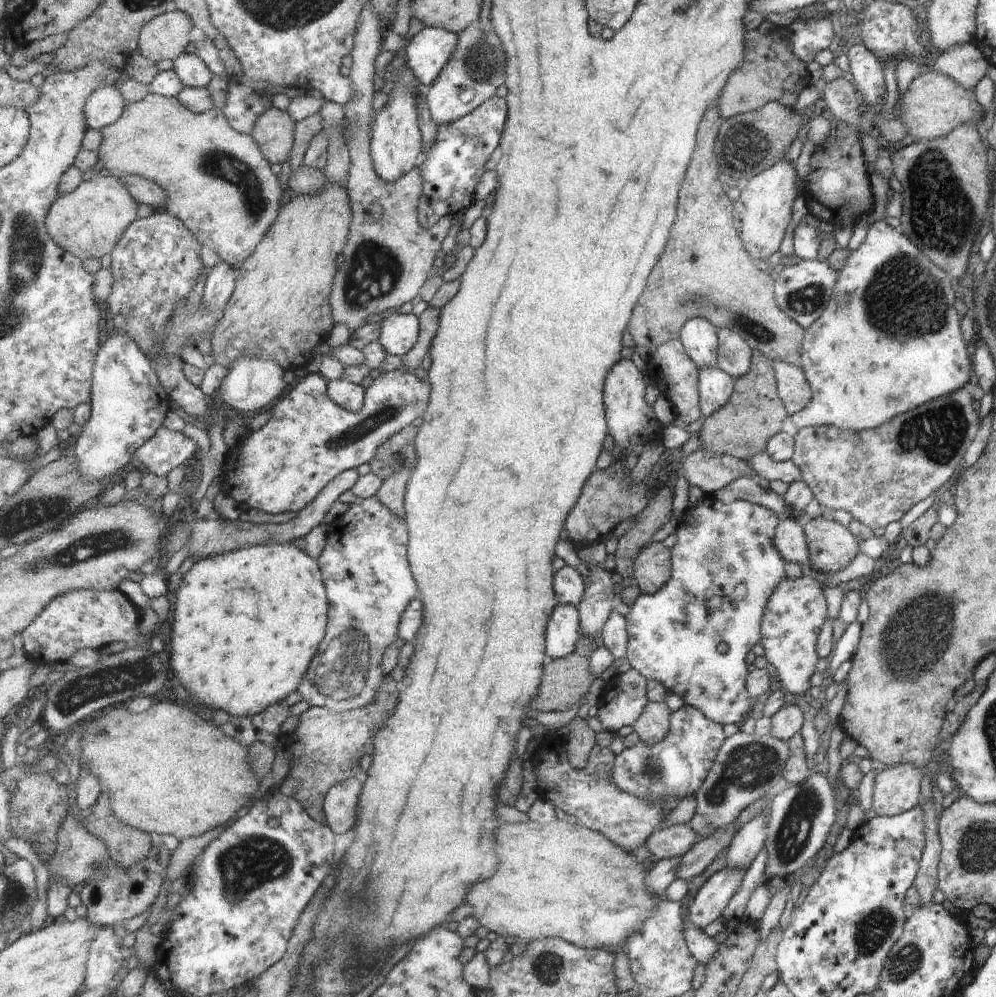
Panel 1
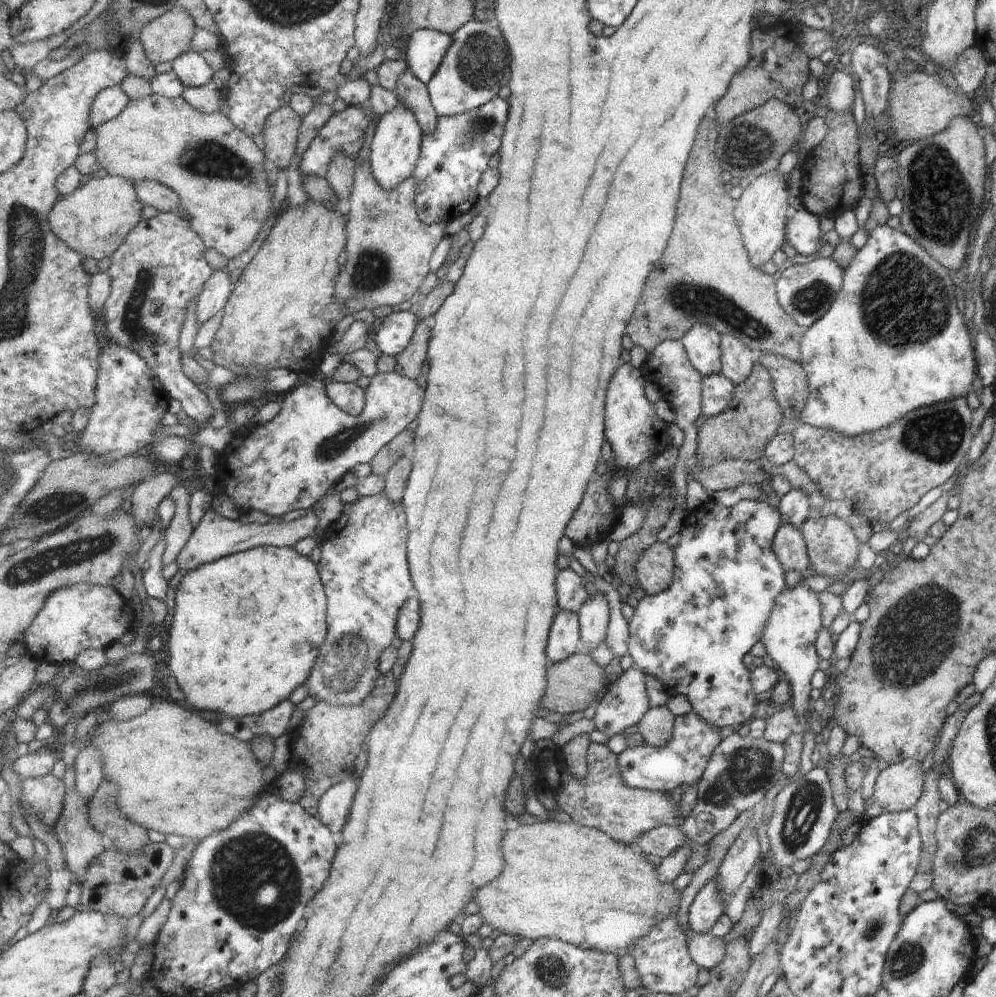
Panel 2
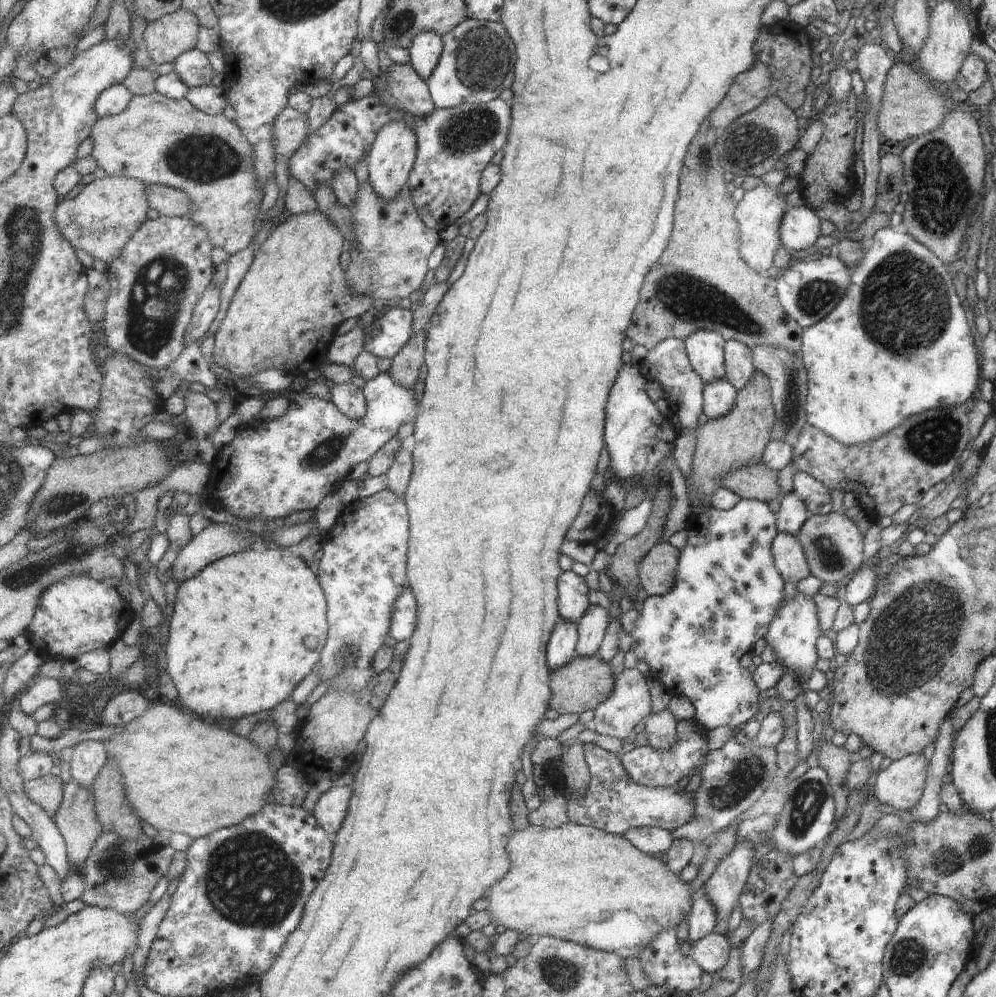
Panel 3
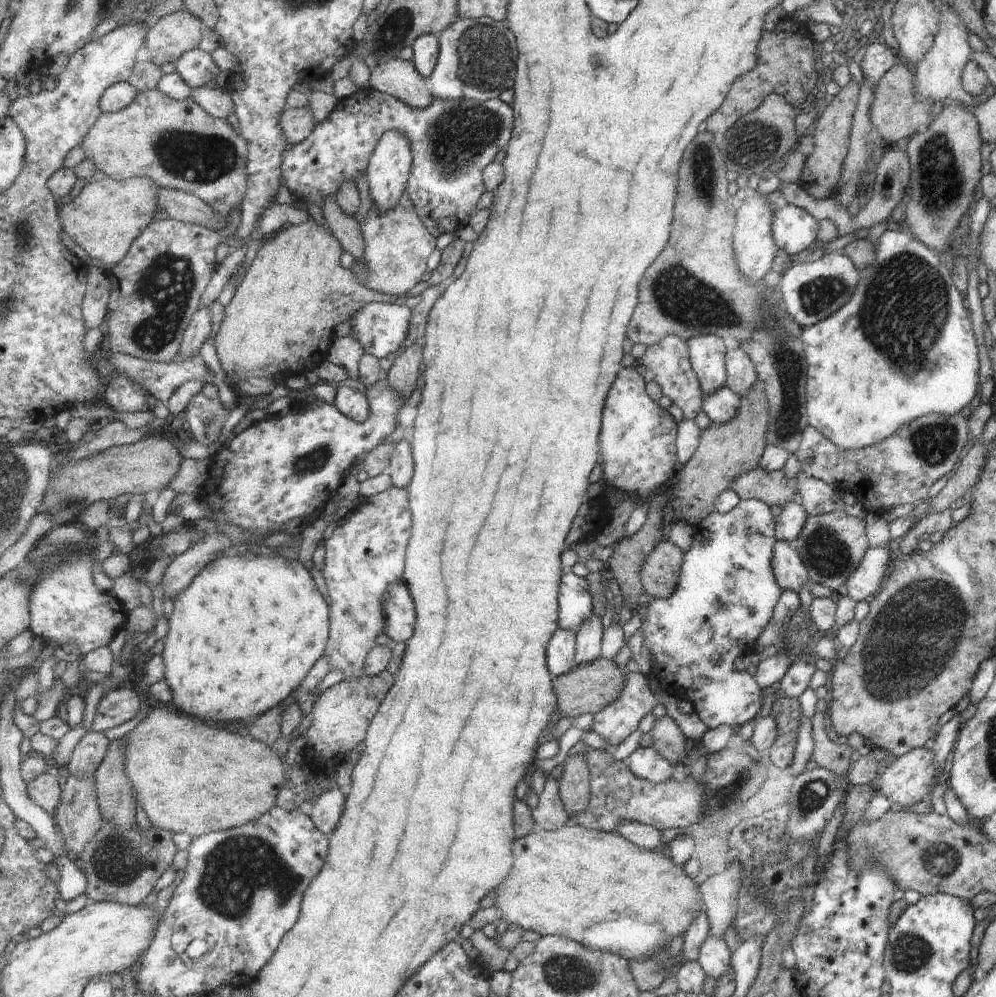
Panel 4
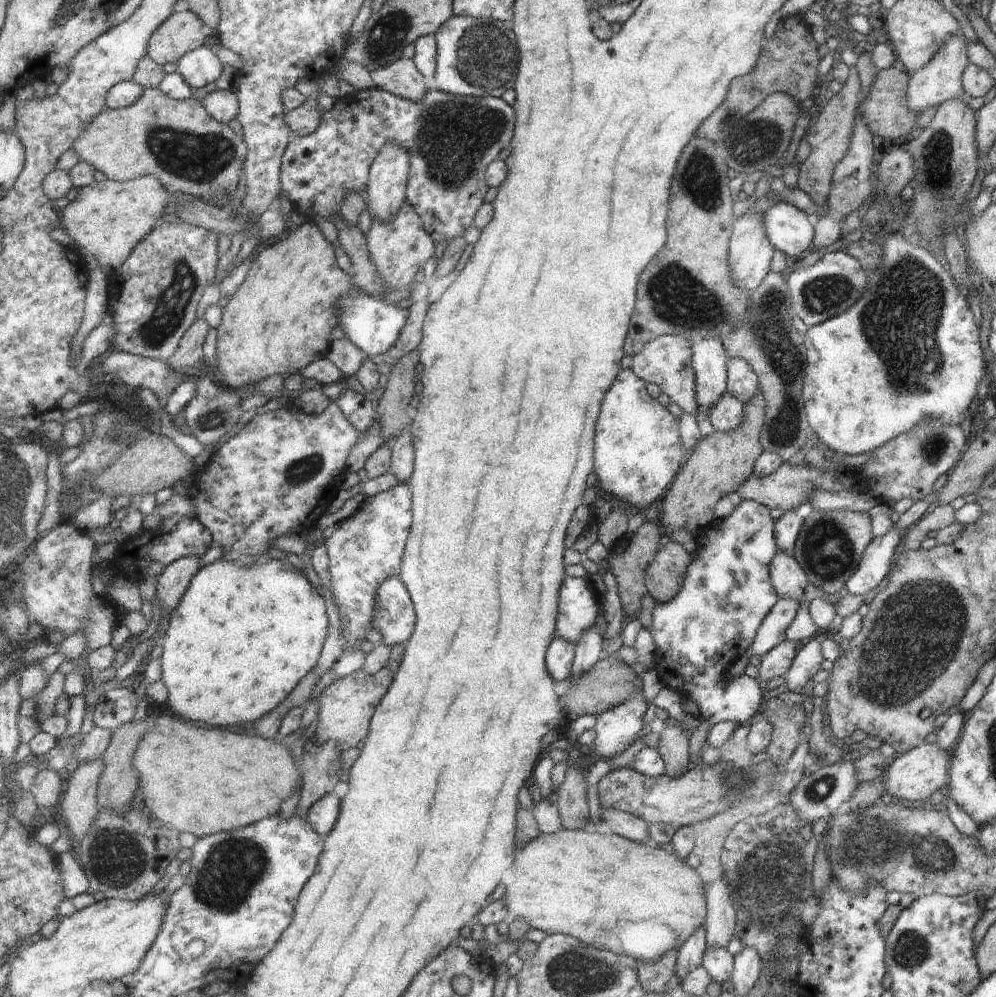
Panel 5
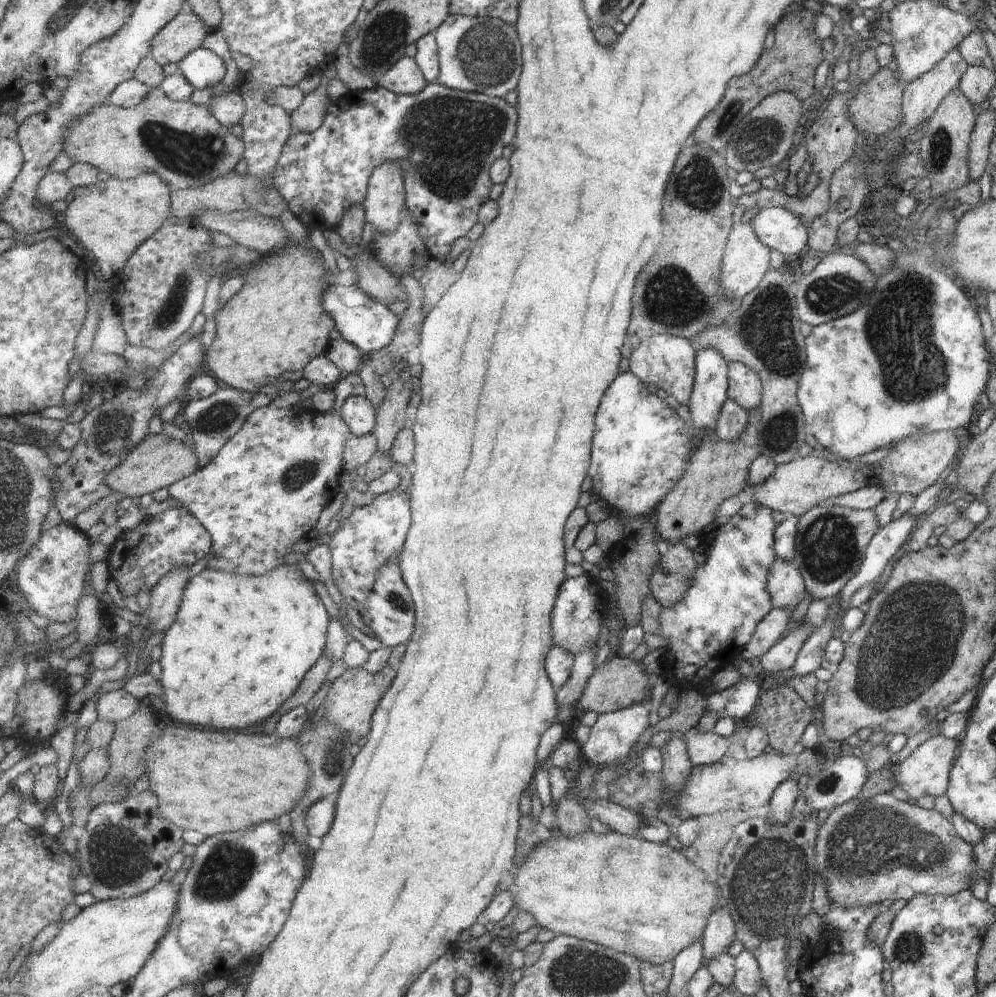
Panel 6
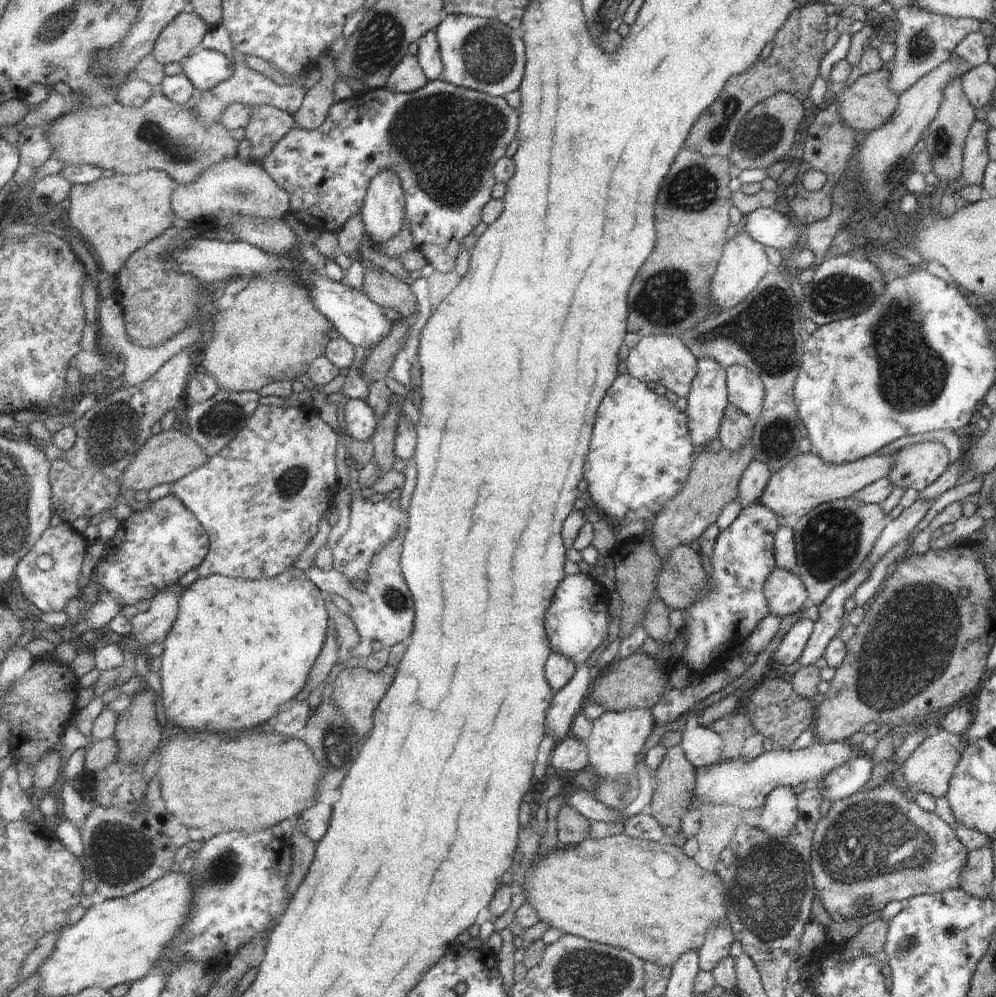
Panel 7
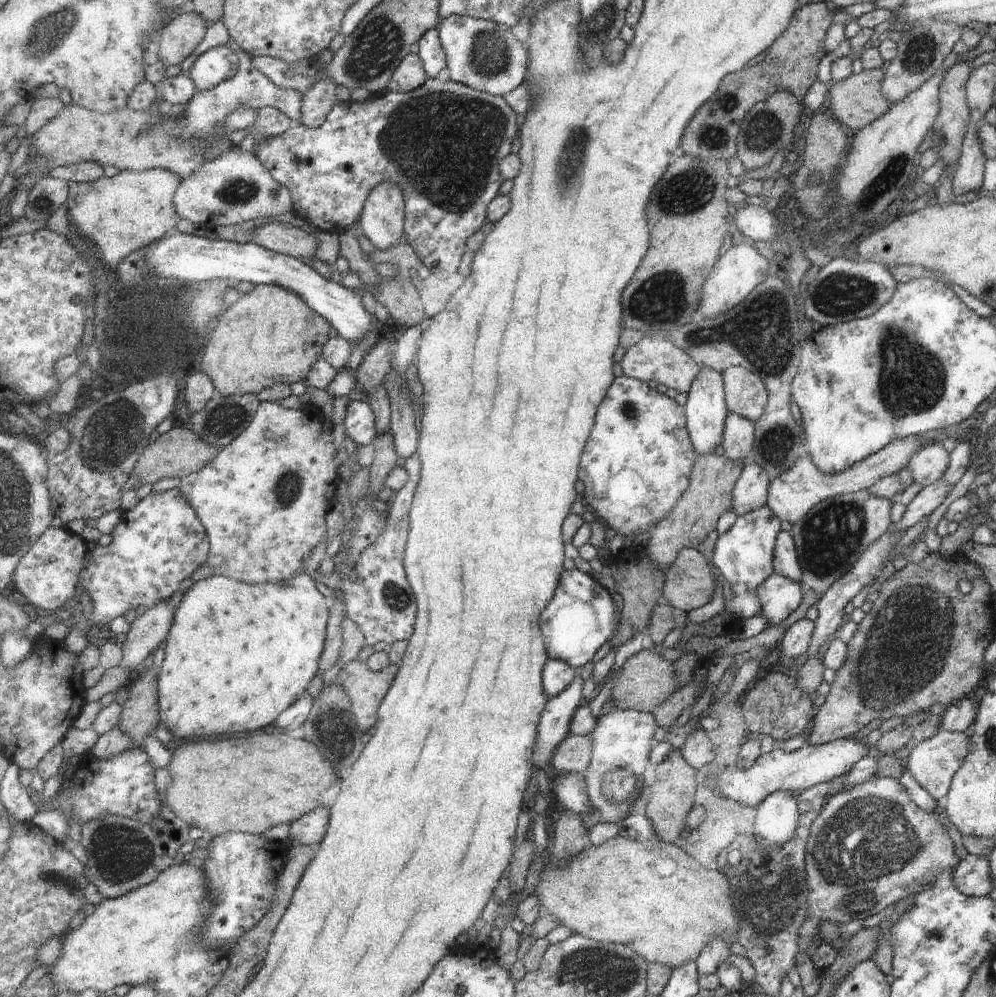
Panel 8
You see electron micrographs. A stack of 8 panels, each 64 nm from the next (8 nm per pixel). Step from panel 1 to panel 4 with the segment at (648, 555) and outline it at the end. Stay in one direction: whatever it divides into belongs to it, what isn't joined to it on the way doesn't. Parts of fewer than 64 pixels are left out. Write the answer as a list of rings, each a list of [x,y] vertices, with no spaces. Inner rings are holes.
[[[665,537],[648,556],[642,568],[641,576],[645,592],[649,593],[653,599],[669,598],[680,582],[684,560],[683,550],[667,541]]]

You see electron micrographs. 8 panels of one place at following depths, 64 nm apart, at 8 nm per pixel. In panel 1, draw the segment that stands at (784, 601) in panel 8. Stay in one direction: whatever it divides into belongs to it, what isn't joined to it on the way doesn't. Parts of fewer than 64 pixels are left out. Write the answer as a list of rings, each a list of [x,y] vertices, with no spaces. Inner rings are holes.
[[[793,517],[779,518],[774,531],[773,546],[784,562],[793,562],[808,569],[809,556],[801,523],[802,521]]]

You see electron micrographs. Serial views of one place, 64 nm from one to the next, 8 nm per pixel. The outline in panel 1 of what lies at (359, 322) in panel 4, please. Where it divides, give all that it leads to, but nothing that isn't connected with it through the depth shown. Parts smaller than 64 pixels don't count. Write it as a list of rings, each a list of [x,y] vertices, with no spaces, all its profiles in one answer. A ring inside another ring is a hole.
[[[393,312],[382,321],[383,330],[379,341],[391,357],[406,356],[415,348],[421,332],[420,318],[413,314]]]

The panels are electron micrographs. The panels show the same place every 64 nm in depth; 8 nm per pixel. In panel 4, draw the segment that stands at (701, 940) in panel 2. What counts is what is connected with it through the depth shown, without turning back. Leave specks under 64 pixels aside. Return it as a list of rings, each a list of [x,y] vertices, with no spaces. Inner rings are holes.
[[[707,936],[699,947],[696,961],[705,974],[717,980],[730,969],[730,952],[723,939]]]

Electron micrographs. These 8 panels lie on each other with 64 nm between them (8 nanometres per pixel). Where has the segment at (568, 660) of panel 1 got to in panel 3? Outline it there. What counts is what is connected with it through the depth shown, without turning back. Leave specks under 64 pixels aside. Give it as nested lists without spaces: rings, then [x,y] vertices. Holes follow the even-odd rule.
[[[575,657],[568,665],[552,671],[552,704],[559,714],[583,714],[601,706],[616,690],[617,676],[601,657]]]

